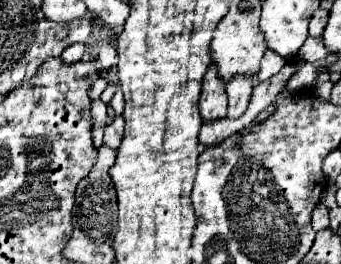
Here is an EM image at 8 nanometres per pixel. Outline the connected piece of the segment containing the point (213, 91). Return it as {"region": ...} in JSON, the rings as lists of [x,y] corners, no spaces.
{"region":[[[210,66],[204,82],[202,82],[202,96],[200,96],[200,116],[202,122],[214,122],[226,116],[226,86],[216,74],[216,66]]]}

